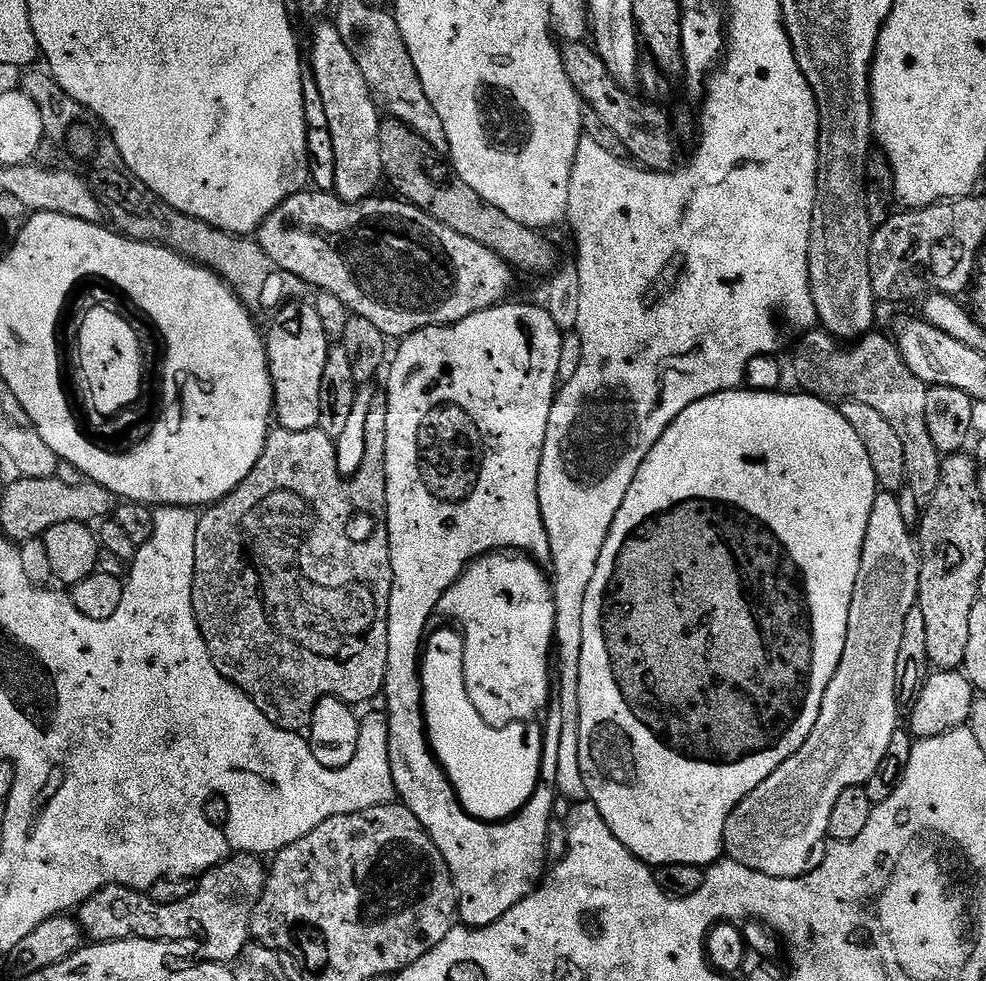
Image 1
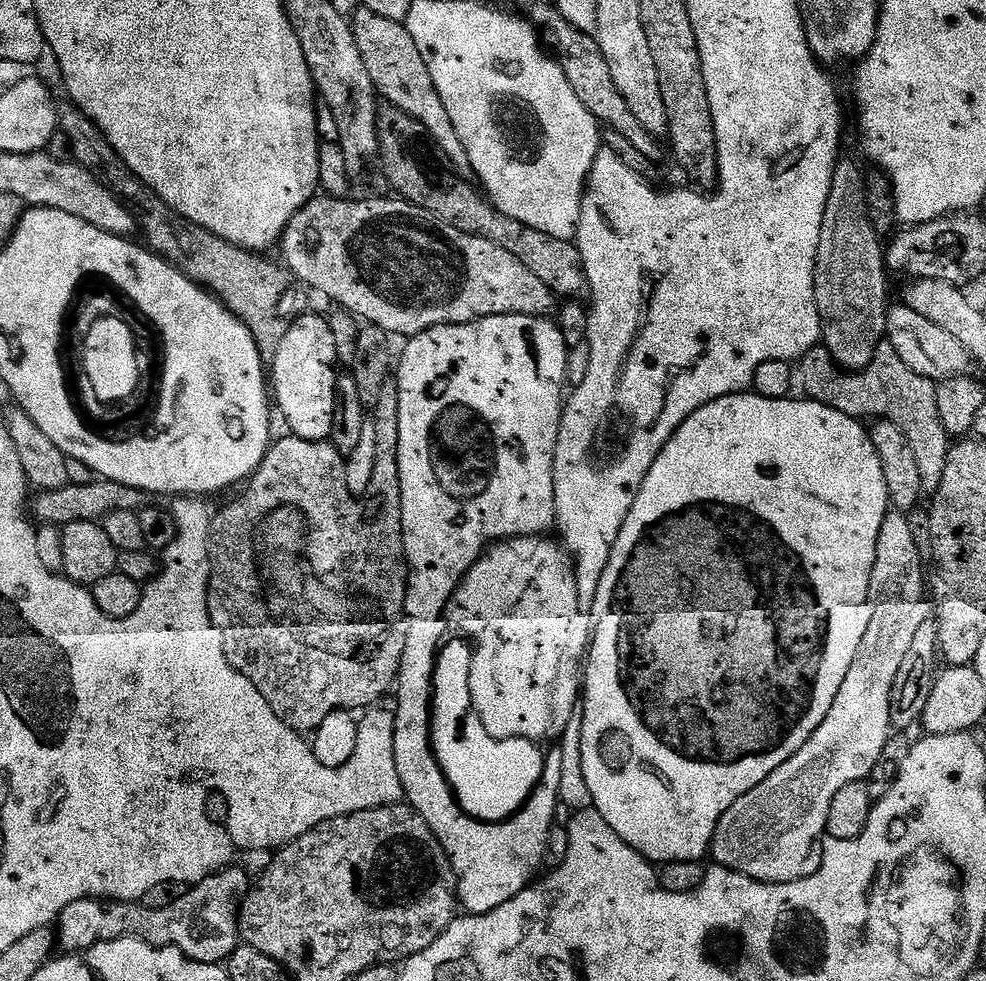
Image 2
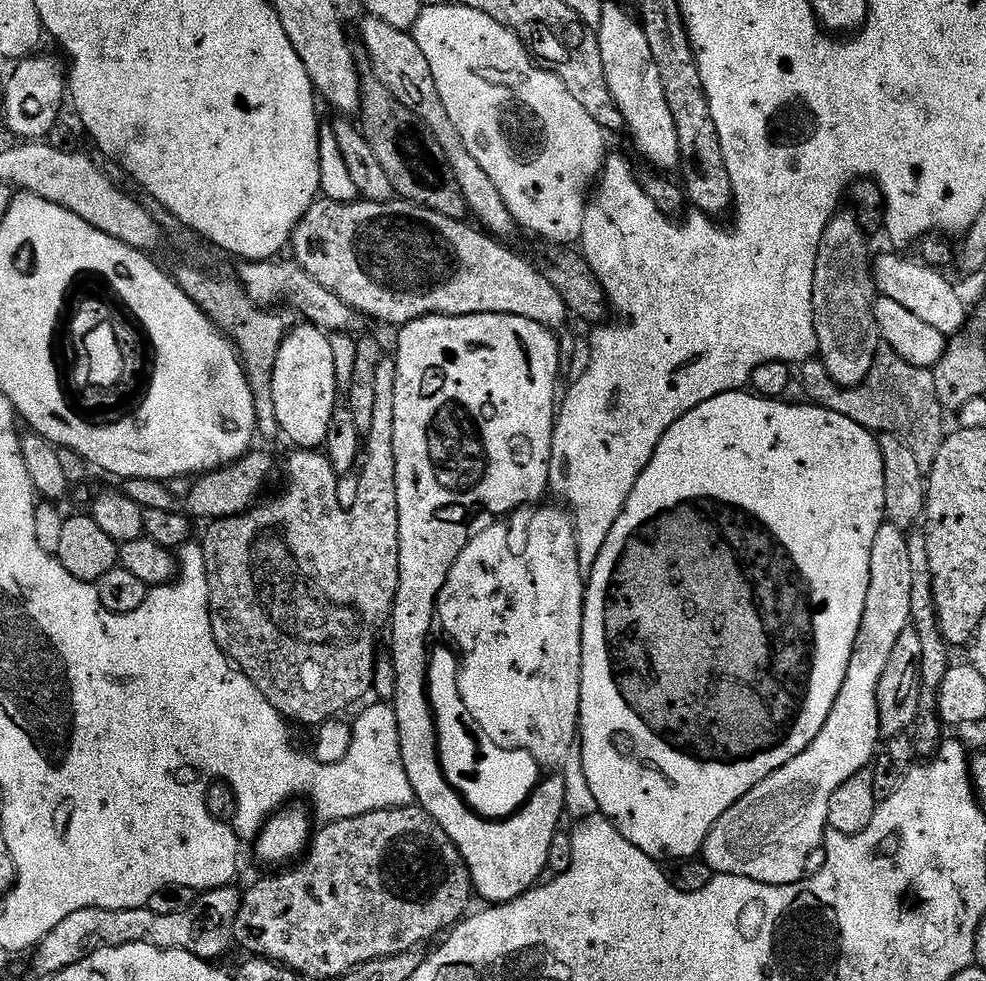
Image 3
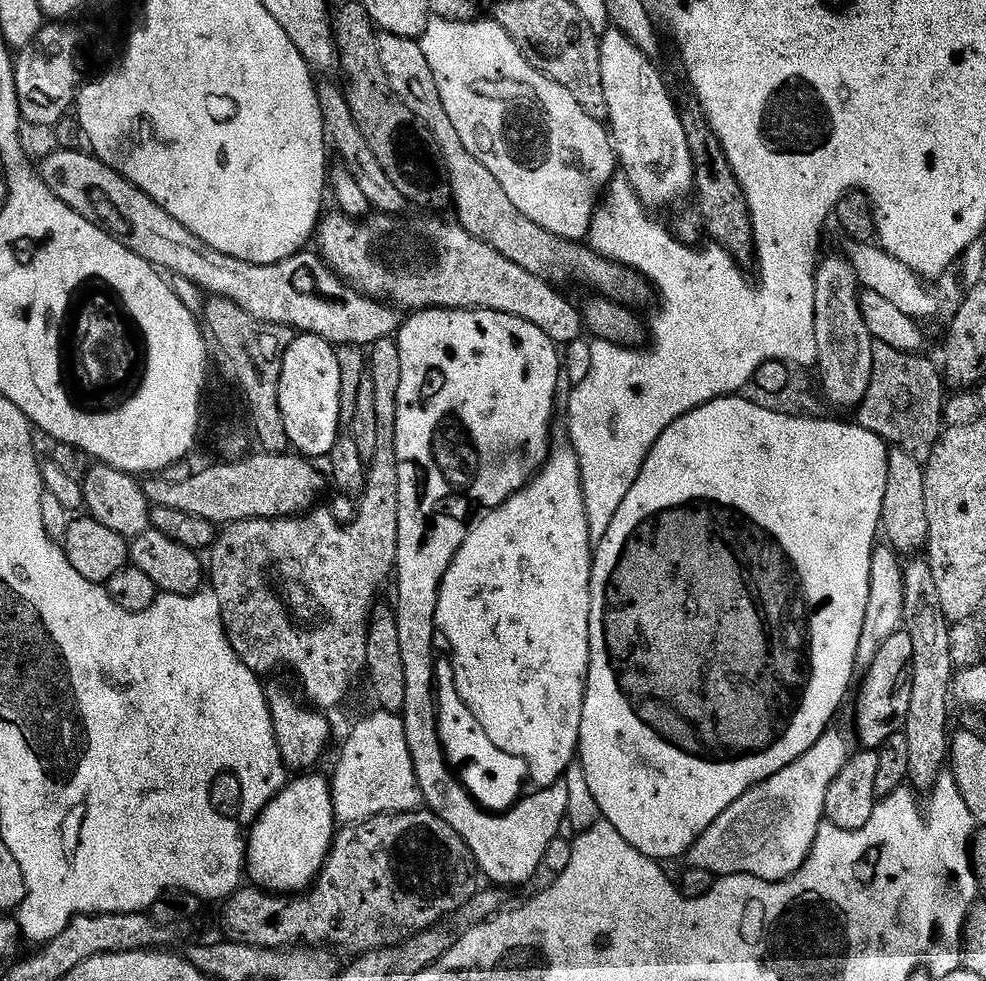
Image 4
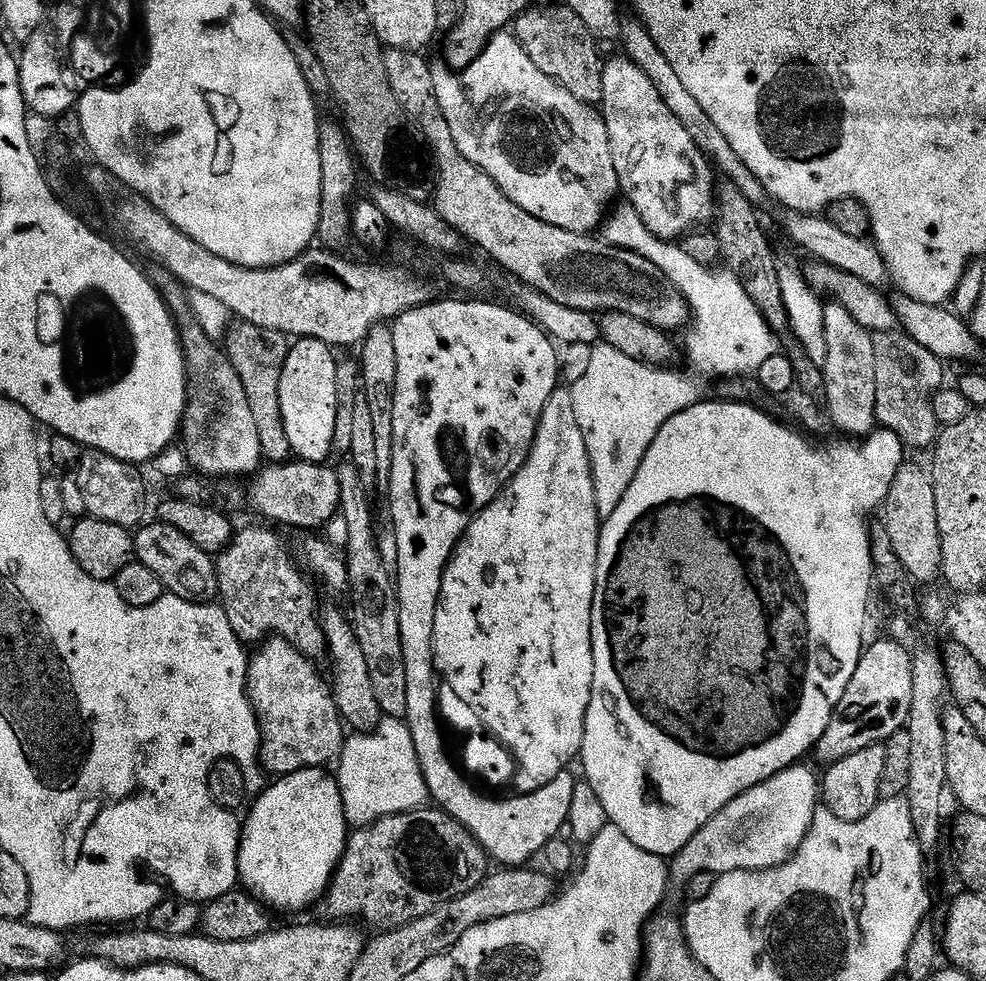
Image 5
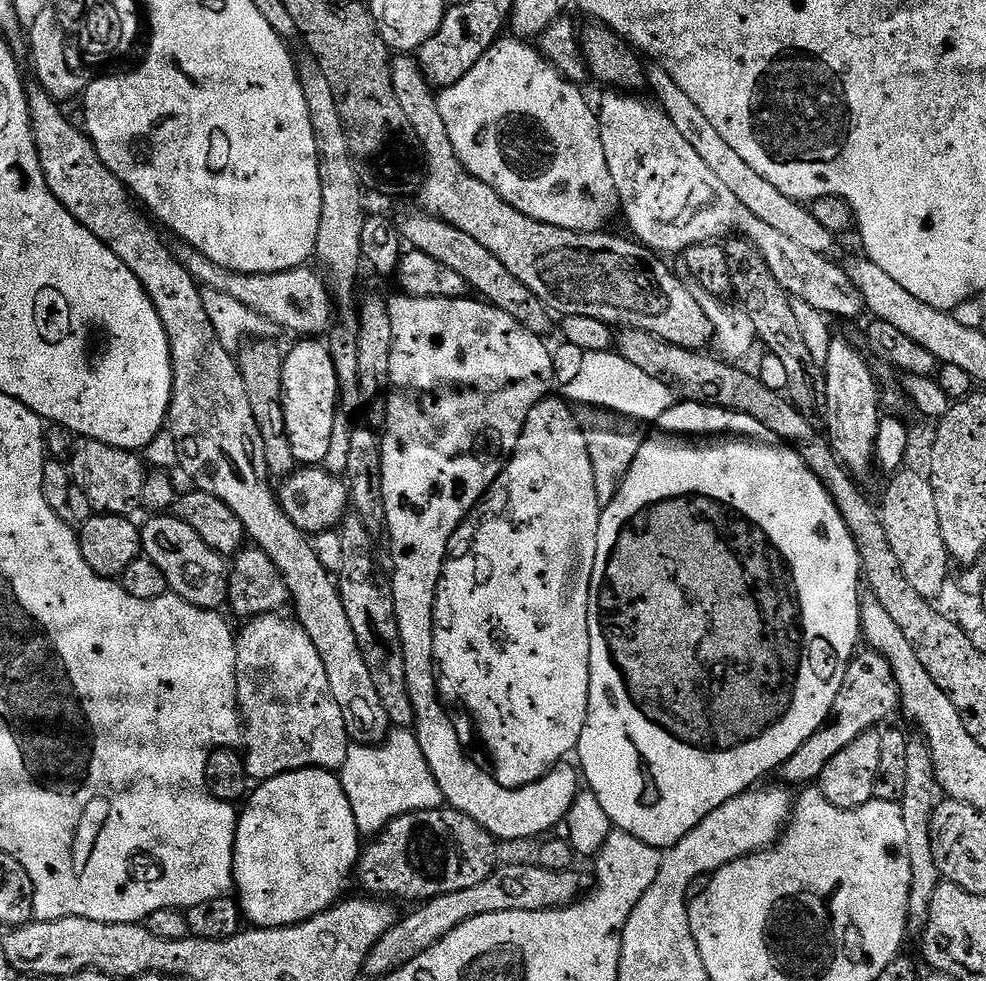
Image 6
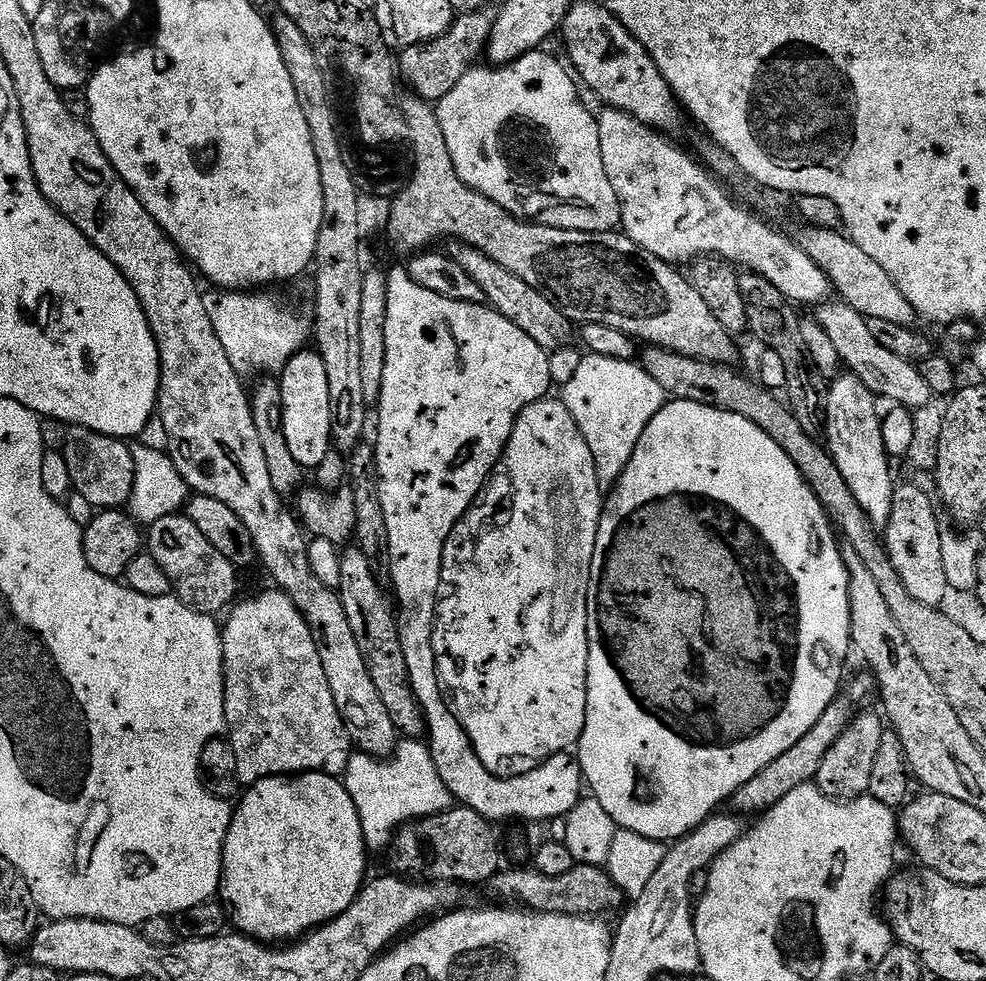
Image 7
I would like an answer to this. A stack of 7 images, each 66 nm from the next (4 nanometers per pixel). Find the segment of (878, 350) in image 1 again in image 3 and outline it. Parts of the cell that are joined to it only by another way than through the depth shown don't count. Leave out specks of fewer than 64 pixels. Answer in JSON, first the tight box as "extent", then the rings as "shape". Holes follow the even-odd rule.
{"extent":[798,346,946,474],"shape":[[[884,346],[876,353],[870,374],[856,388],[837,388],[819,358],[804,361],[798,368],[798,384],[804,387],[809,401],[820,408],[834,410],[850,422],[868,429],[873,434],[887,434],[902,438],[926,474],[938,458],[938,450],[946,435],[944,428],[945,409],[940,407],[938,394],[934,390],[931,368],[919,368],[906,362],[897,352]]]}

